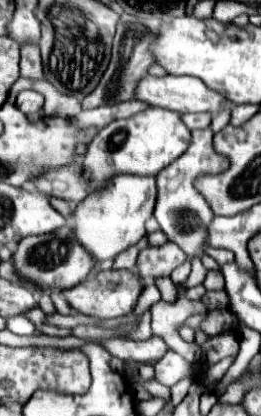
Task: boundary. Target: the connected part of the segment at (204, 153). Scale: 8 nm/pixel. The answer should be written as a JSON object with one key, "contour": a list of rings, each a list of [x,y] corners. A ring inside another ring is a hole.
{"contour":[[[212,129],[192,131],[192,143],[186,149],[186,153],[182,153],[174,163],[170,163],[170,167],[162,169],[156,177],[158,179],[158,201],[156,201],[154,217],[160,229],[164,231],[164,235],[172,243],[182,247],[188,259],[204,253],[206,227],[210,225],[210,219],[214,219],[214,213],[210,211],[210,205],[206,203],[204,195],[194,187],[194,179],[198,179],[198,175],[216,175],[216,173],[226,171],[226,167],[230,167],[230,159],[214,151],[212,137],[214,137]]]}

